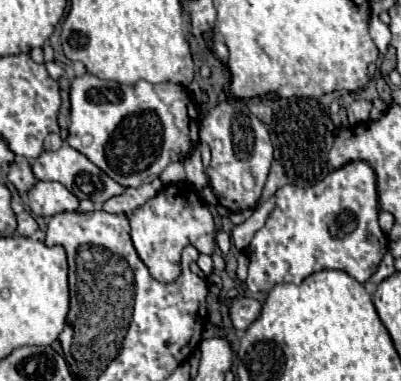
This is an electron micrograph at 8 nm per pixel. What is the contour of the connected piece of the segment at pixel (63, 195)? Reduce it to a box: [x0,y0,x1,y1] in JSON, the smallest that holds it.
[28,181,80,219]

